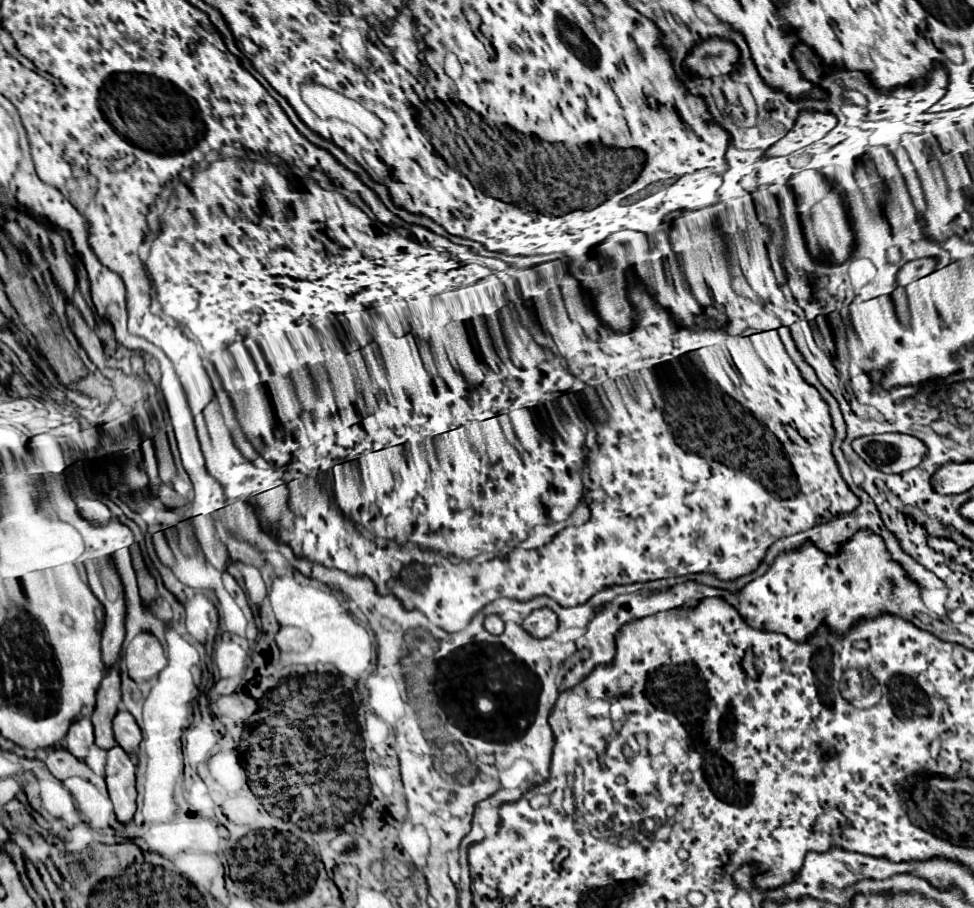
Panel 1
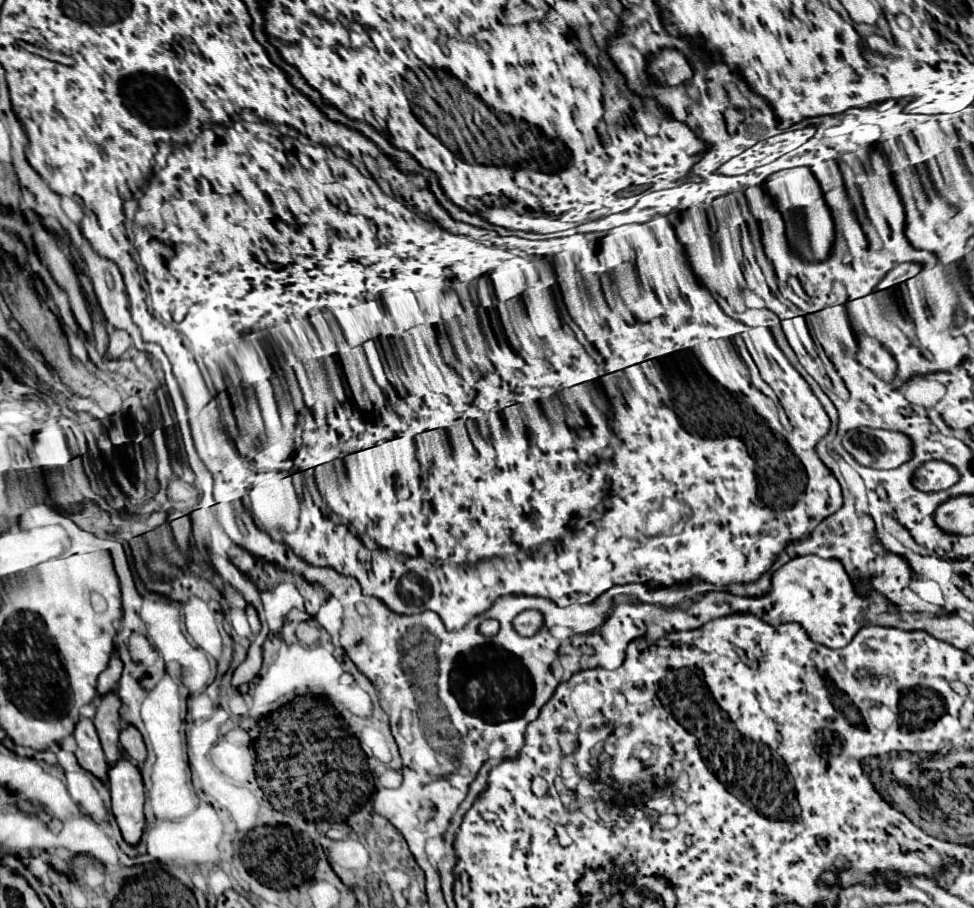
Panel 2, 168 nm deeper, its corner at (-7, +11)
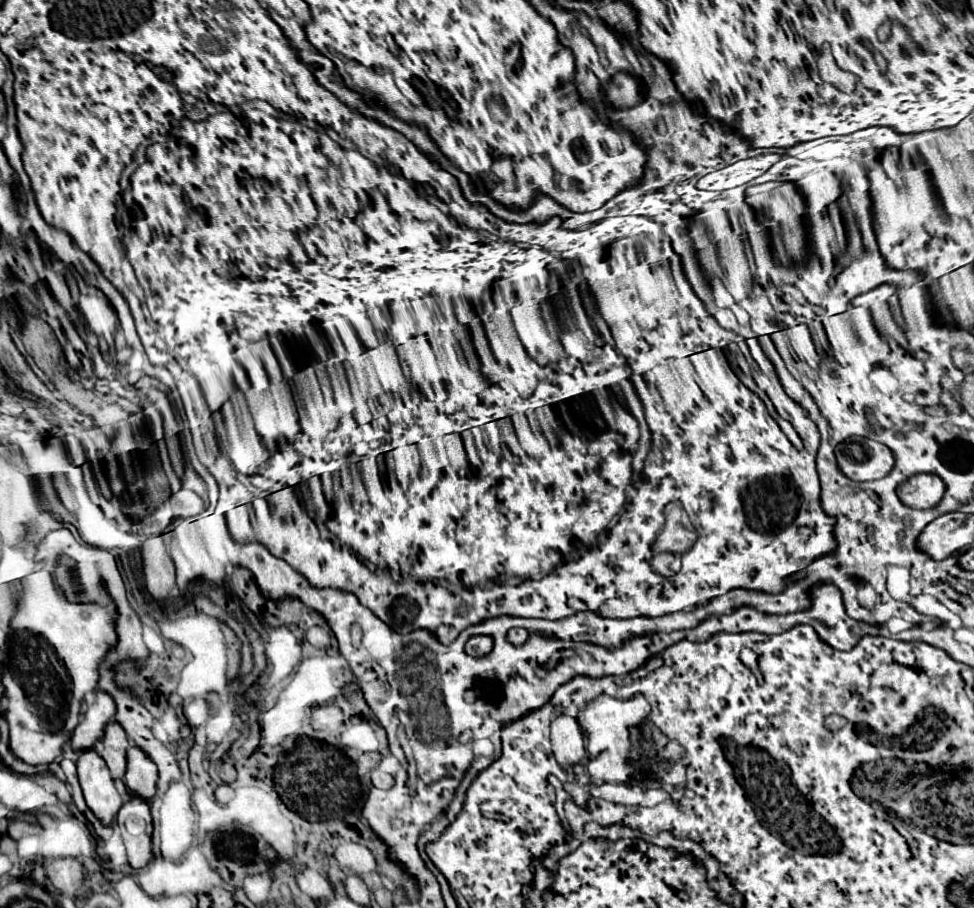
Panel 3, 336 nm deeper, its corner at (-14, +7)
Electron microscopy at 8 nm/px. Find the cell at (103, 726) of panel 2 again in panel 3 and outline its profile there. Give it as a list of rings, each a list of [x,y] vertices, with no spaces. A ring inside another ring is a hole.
[[[110,721],[104,727],[104,735],[100,739],[100,743],[96,745],[98,753],[104,757],[112,779],[122,779],[126,773],[126,749],[128,749],[128,739],[126,739],[126,731],[122,729],[122,725],[118,721]]]

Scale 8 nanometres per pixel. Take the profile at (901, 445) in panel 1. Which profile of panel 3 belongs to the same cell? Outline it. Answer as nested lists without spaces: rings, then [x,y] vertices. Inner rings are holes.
[[[858,435],[848,437],[836,447],[836,459],[842,473],[852,481],[882,479],[894,469],[896,463],[890,447]]]

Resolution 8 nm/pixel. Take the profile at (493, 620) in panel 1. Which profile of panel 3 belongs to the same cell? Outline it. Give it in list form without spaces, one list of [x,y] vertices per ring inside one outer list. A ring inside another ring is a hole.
[[[476,635],[466,643],[466,653],[482,657],[482,655],[488,655],[492,647],[494,647],[494,641],[490,635]]]

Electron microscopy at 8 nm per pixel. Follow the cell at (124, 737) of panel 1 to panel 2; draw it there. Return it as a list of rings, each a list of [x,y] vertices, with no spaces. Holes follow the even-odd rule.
[[[129,725],[129,729],[121,731],[121,737],[119,737],[127,757],[131,757],[131,761],[135,761],[137,765],[143,765],[145,757],[147,757],[147,751],[145,751],[145,743],[143,743],[143,737],[141,733]]]

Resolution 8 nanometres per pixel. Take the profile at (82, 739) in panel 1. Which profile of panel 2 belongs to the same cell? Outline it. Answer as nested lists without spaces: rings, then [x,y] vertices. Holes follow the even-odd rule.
[[[83,719],[75,725],[75,733],[73,733],[79,749],[75,751],[75,757],[79,761],[79,765],[89,771],[93,777],[97,777],[99,781],[107,783],[107,761],[97,737],[97,731],[93,727],[93,721]]]

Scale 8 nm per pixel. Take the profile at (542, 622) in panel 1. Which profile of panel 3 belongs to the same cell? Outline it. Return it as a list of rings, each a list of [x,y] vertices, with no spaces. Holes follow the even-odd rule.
[[[516,627],[516,629],[508,631],[508,641],[514,643],[514,645],[524,645],[528,637],[530,637],[530,633],[526,629],[522,629],[522,627]]]

